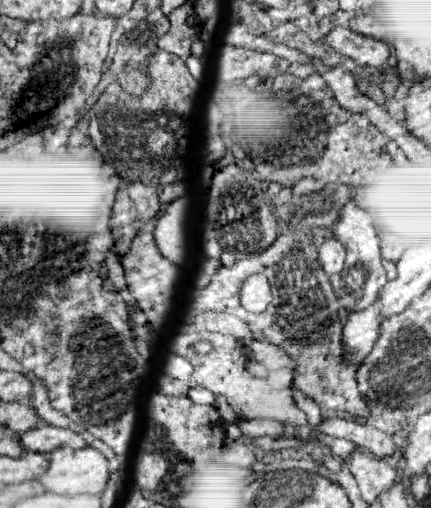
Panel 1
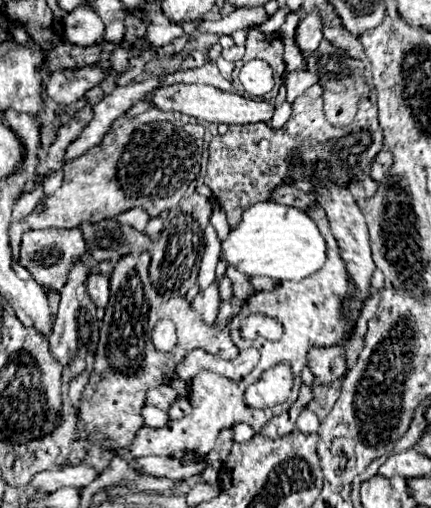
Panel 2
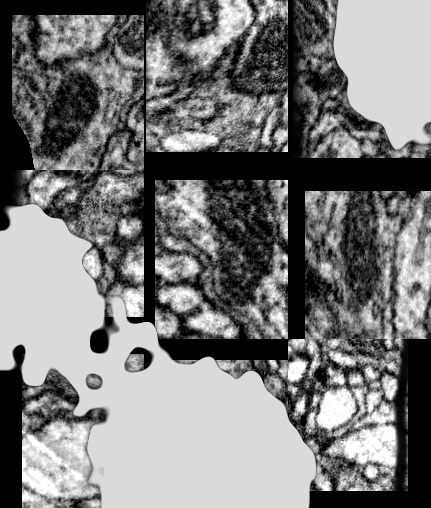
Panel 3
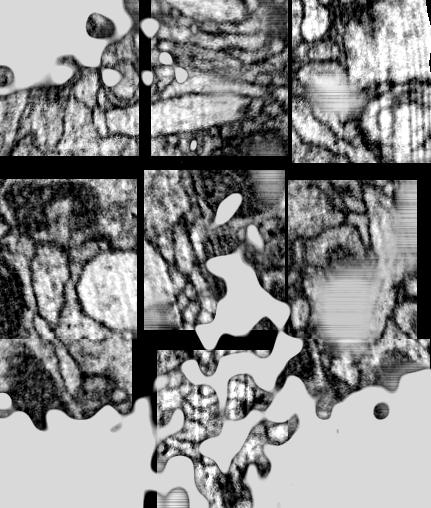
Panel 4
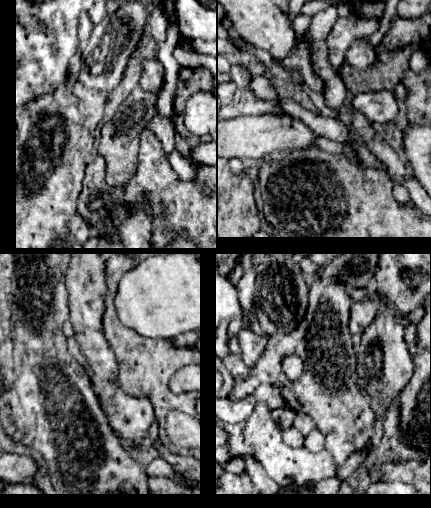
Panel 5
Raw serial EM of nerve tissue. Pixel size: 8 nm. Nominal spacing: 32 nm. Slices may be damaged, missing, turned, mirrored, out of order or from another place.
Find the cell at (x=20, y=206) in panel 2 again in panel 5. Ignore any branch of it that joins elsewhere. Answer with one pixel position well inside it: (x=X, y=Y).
(x=421, y=201)

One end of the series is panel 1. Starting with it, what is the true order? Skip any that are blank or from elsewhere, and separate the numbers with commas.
1, 4, 2, 5, 3

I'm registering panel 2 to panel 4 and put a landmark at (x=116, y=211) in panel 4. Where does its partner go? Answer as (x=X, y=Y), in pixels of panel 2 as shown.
(x=265, y=169)

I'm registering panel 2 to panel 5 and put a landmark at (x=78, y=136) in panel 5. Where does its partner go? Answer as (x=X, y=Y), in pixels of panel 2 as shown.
(x=387, y=69)

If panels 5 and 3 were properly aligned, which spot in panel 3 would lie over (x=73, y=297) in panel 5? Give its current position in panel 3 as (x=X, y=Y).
(x=398, y=279)

